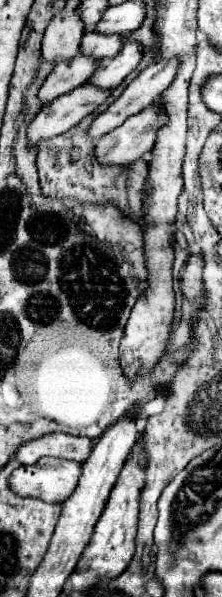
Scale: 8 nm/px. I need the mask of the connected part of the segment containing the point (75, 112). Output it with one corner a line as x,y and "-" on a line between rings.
83,83
75,91
69,91
53,99
49,105
43,107
37,119
33,119
27,133
29,141
39,143
39,139
51,139
55,135
69,131
83,117
87,117
99,105
103,105
109,95
111,89
101,89
93,83

